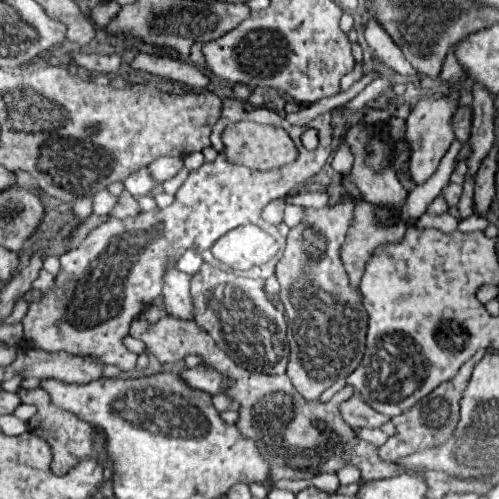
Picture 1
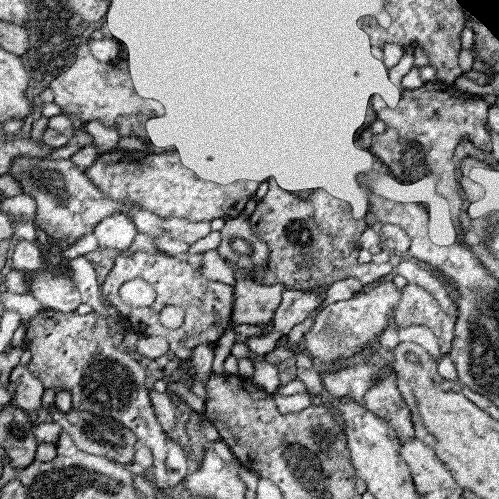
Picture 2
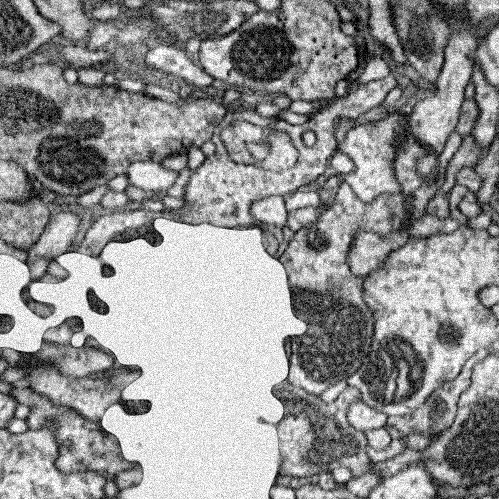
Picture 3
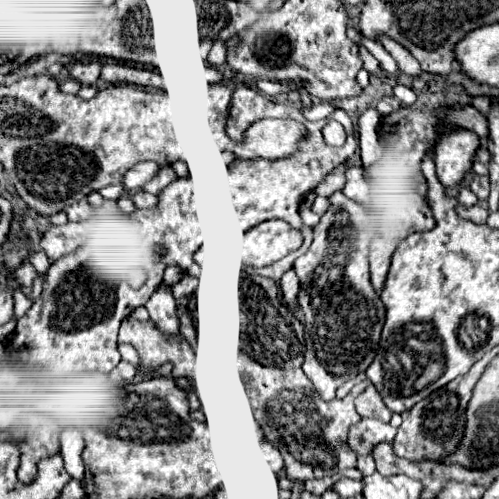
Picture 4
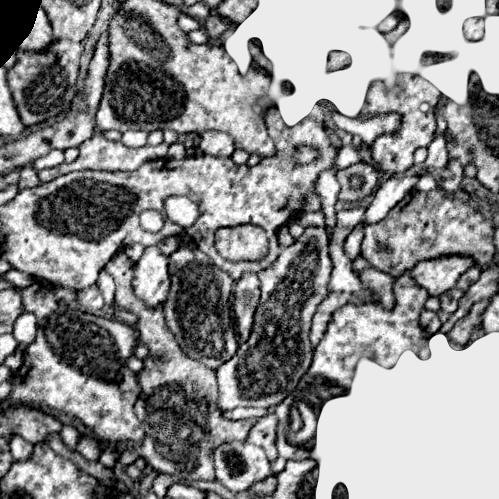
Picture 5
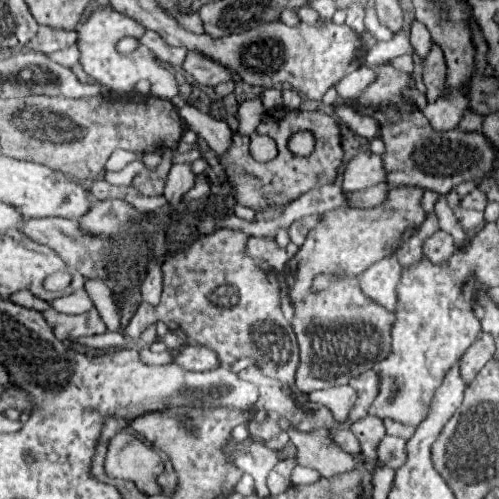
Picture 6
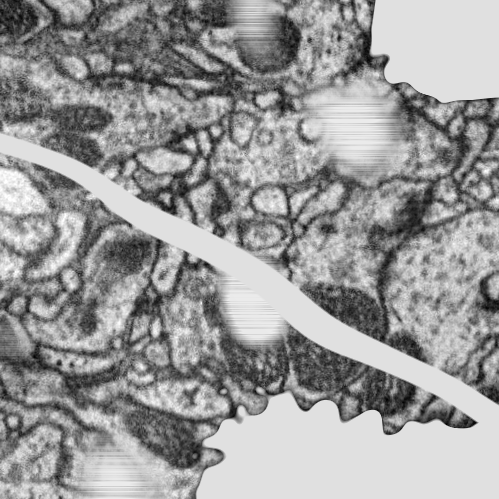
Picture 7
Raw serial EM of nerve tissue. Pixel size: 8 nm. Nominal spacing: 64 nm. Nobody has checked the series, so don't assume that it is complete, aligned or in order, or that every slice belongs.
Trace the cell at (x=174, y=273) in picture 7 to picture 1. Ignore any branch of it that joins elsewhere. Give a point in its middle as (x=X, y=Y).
(x=178, y=303)

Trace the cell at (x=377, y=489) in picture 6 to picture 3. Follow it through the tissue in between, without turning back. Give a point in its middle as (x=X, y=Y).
(x=363, y=486)

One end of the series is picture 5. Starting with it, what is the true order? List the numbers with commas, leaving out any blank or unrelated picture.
5, 4, 1, 3, 7, 2, 6

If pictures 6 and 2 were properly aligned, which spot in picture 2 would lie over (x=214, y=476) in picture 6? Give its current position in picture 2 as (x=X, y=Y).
(x=430, y=108)

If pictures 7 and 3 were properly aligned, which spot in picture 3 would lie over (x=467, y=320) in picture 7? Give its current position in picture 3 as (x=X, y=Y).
(x=462, y=329)

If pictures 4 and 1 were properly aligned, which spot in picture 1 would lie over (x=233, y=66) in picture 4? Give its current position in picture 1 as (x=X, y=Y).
(x=217, y=70)

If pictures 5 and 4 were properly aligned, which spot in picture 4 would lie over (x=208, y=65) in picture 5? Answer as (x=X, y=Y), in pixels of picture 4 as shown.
(x=101, y=115)

